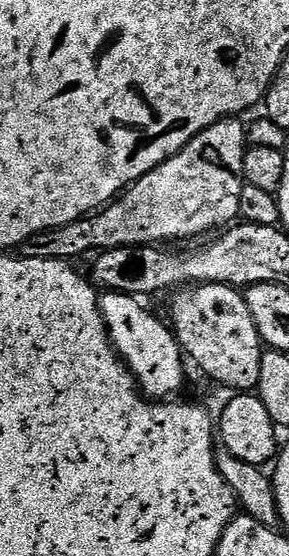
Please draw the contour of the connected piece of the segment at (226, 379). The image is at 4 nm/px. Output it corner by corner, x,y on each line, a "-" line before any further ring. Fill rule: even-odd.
200,285
180,292
175,306
171,309
170,324
173,336
188,358
195,360
195,365
207,377
212,377
219,385
228,385
231,391
255,391
261,379
261,359
264,344
257,331
257,323
253,323
253,315
249,315
246,296
233,285

